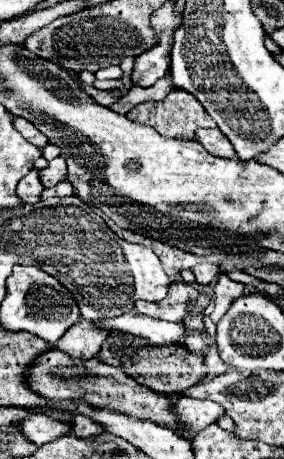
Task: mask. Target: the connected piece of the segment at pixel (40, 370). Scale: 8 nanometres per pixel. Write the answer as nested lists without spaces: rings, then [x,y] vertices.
[[[48,349],[46,353],[36,357],[36,363],[26,371],[26,383],[28,387],[46,399],[84,399],[100,409],[110,411],[126,411],[126,415],[136,415],[138,419],[152,419],[154,423],[160,423],[164,427],[174,427],[176,433],[186,435],[180,425],[176,423],[172,409],[172,403],[168,397],[158,395],[150,391],[148,387],[142,387],[132,377],[124,375],[118,367],[100,363],[98,359],[72,359],[64,351]]]

